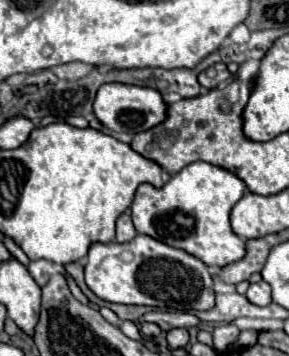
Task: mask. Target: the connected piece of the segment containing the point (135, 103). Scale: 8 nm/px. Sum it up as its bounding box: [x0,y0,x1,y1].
[94,82,168,136]

